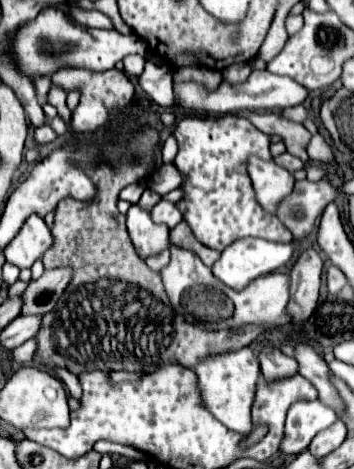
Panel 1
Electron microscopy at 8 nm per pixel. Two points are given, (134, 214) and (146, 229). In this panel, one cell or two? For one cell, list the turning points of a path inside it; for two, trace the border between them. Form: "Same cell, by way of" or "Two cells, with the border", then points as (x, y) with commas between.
Same cell, by way of (142, 222)

